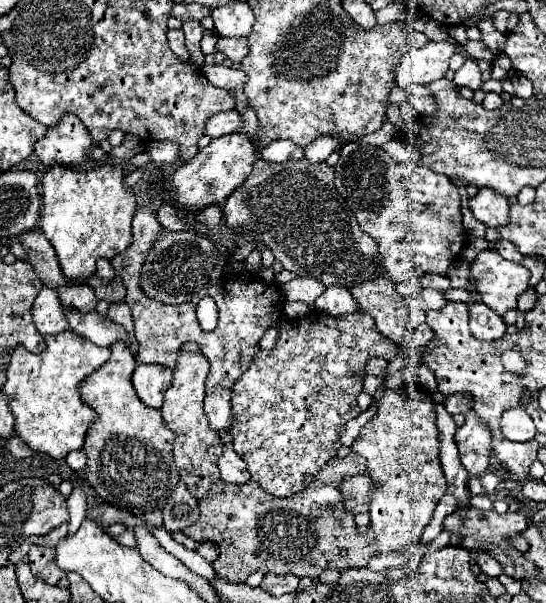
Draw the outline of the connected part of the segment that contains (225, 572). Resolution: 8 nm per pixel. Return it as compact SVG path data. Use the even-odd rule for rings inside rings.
M350 453L346 457L332 457L332 463L326 465L308 489L300 491L290 499L278 499L268 495L258 483L250 481L246 485L230 485L224 481L214 483L210 487L210 495L200 499L200 521L194 527L188 527L184 533L194 541L214 541L218 545L220 557L214 563L216 573L230 583L244 583L250 573L274 573L274 575L296 575L296 577L312 577L318 579L320 573L328 567L336 571L346 571L350 567L366 567L368 559L374 555L370 549L370 537L362 537L356 533L356 523L352 515L346 511L342 503L340 483L352 475L368 475L366 461L358 453Z

